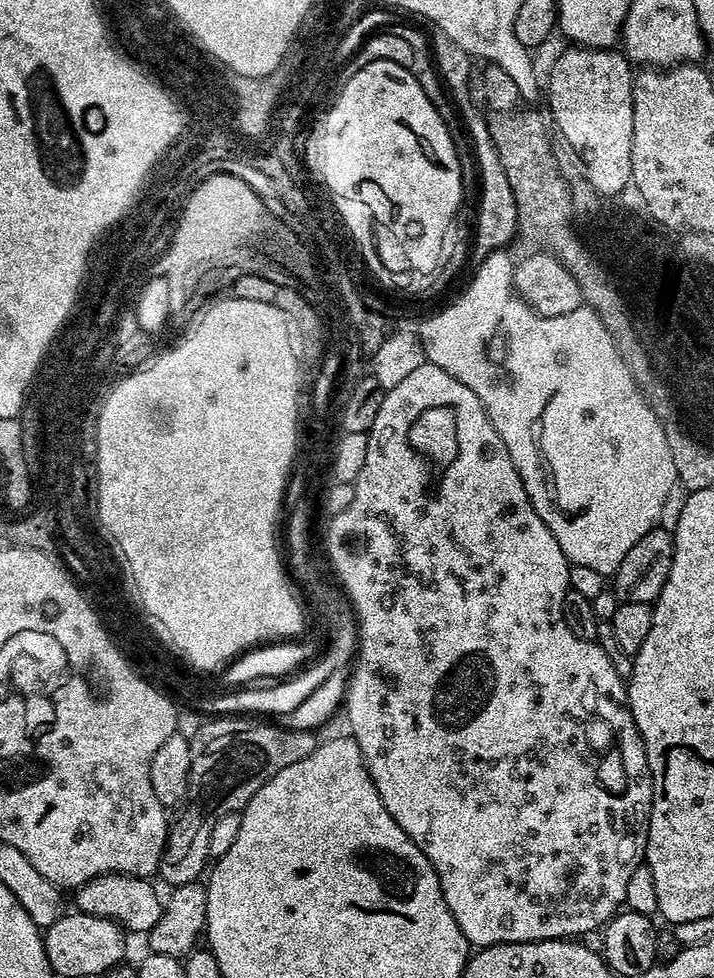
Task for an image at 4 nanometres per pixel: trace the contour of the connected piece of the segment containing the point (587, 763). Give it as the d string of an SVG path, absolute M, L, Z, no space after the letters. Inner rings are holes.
M426 362L426 363L425 363L425 364L423 364L423 365L422 365L422 366L418 366L418 370L413 370L413 371L412 371L412 373L411 373L411 374L410 374L410 375L409 375L409 376L407 376L407 377L406 377L406 378L405 378L405 379L404 379L404 381L403 381L403 382L398 382L398 386L394 386L394 387L393 387L393 388L390 388L390 389L387 389L387 391L385 391L385 393L384 393L384 401L383 401L383 402L382 402L382 406L381 406L381 407L380 407L380 409L378 409L378 416L384 416L384 414L396 414L396 412L394 412L394 410L392 410L392 408L394 408L394 406L410 406L410 408L412 408L412 410L400 410L400 414L416 414L416 412L418 412L418 410L422 410L422 408L424 408L424 406L428 406L428 404L446 404L446 402L448 402L448 404L458 404L458 406L456 406L456 410L460 410L460 424L462 424L462 426L460 426L460 428L456 428L456 430L454 430L454 446L466 446L466 450L452 450L452 454L450 454L450 456L448 456L448 452L444 452L444 458L442 458L442 460L444 460L444 462L446 462L446 466L448 466L448 472L450 472L450 466L464 466L464 470L466 470L466 472L464 472L464 476L462 476L462 480L458 480L458 486L450 486L450 488L452 488L452 490L450 490L450 492L454 492L454 494L450 494L450 492L448 492L448 496L452 496L452 498L440 498L440 496L444 496L444 492L446 492L446 482L444 482L444 476L442 476L442 470L440 470L440 468L436 468L436 470L422 470L422 466L420 466L420 462L418 462L418 456L416 456L416 458L414 458L414 456L412 456L412 454L410 454L410 458L412 458L412 460L410 460L410 462L408 462L408 460L404 460L404 464L402 464L402 462L400 462L400 456L406 456L406 454L404 454L404 452L408 452L408 450L396 450L396 452L390 452L390 450L386 450L386 454L380 454L380 452L378 452L378 448L380 448L380 440L376 440L376 438L386 438L386 434L384 434L384 436L368 436L368 445L367 445L367 446L366 446L366 466L362 466L362 474L358 474L358 478L357 478L357 479L356 479L356 480L355 480L355 481L354 481L354 500L353 500L353 501L352 501L352 503L350 503L350 506L349 506L349 508L348 508L348 509L346 509L346 510L342 510L342 512L341 512L341 513L338 513L338 514L336 514L336 515L333 515L333 516L332 516L332 517L331 517L331 519L329 519L329 520L328 520L328 521L330 521L330 522L329 522L329 524L328 524L328 556L327 556L327 555L326 555L326 560L327 560L327 563L328 563L328 564L329 564L329 565L330 565L330 568L331 568L331 571L332 571L332 568L333 568L333 570L334 570L334 571L336 571L336 576L337 576L337 578L338 578L338 579L340 579L340 584L341 584L341 585L340 585L340 584L339 584L339 587L340 587L340 588L341 588L341 589L342 589L342 591L343 591L343 593L344 593L344 595L345 595L345 597L347 597L347 599L348 599L348 600L349 600L349 601L351 601L351 604L352 604L352 609L353 609L353 611L354 611L354 612L355 612L355 613L356 613L356 617L357 617L357 619L358 619L358 620L359 620L359 647L358 647L358 659L357 659L357 660L356 660L356 661L355 661L355 663L353 663L353 664L352 664L352 665L351 665L351 668L350 668L350 675L349 675L349 678L348 678L348 691L347 691L347 692L345 692L345 693L344 693L344 702L343 702L343 705L342 705L342 708L343 708L343 711L344 711L344 712L345 712L345 713L346 713L346 712L347 712L347 711L348 711L348 724L349 724L349 726L350 726L350 727L352 727L352 729L350 729L350 735L351 735L351 737L352 737L352 739L354 739L354 740L356 740L356 741L357 741L357 742L358 742L358 746L359 746L359 747L360 747L360 749L361 749L361 750L362 750L362 758L363 758L363 759L364 759L364 765L365 765L365 766L366 766L366 767L368 767L368 773L369 773L369 774L370 774L370 778L371 778L371 779L372 779L372 781L373 781L373 782L374 782L374 786L375 786L375 787L376 787L376 789L377 789L377 790L378 790L378 794L379 794L379 795L380 795L380 797L381 797L381 798L382 798L382 806L386 806L386 810L390 810L390 818L394 818L394 822L398 822L398 826L402 826L402 830L406 830L406 834L410 834L410 838L411 838L411 839L412 839L412 841L413 841L413 842L414 842L414 843L415 843L415 844L416 844L416 845L417 845L417 846L418 846L418 850L422 850L422 854L426 854L426 858L427 858L427 859L428 859L428 861L429 861L429 862L430 862L430 866L434 866L434 874L438 874L438 882L439 882L439 883L440 883L440 885L441 885L441 886L442 886L442 894L443 894L443 895L444 895L444 897L445 897L445 898L446 898L446 906L450 906L450 914L454 914L454 922L458 922L458 926L459 926L459 927L460 927L460 929L461 929L461 930L462 930L462 934L463 934L463 935L464 935L464 937L465 937L465 938L467 938L467 939L468 939L468 942L469 942L469 945L472 945L472 946L475 946L475 947L476 947L476 948L477 948L477 949L482 949L482 948L489 948L489 947L490 947L490 946L494 946L494 945L495 945L495 944L525 944L525 943L526 943L526 942L538 942L538 941L539 941L539 940L562 940L562 939L565 939L565 938L584 938L584 935L586 935L586 934L587 934L587 932L592 932L592 931L594 931L594 930L595 930L595 928L596 928L596 931L597 931L597 930L600 930L600 929L603 929L603 927L604 927L604 925L605 925L605 924L607 924L607 923L608 923L608 921L609 921L609 920L611 920L611 919L612 919L612 917L613 917L613 916L615 916L615 915L616 915L616 913L617 913L617 912L619 912L619 911L621 911L621 909L623 909L623 908L624 908L624 907L625 907L625 903L624 903L624 899L625 899L625 898L626 898L626 885L627 885L627 884L629 884L629 882L630 882L630 874L634 874L634 870L635 870L635 869L636 869L636 867L637 867L637 866L639 866L639 864L641 864L641 862L642 862L642 861L643 861L643 860L644 860L644 851L645 851L645 850L646 850L646 842L647 842L647 841L648 841L648 823L649 823L649 822L650 822L650 810L651 810L651 809L652 809L652 772L651 772L651 770L649 770L649 769L648 769L648 759L647 759L647 758L646 758L646 750L645 750L645 749L644 749L644 743L643 743L643 742L642 742L642 738L641 738L641 737L640 737L640 735L639 735L639 734L638 734L638 730L637 730L637 729L636 729L636 723L635 723L635 722L634 722L634 718L633 718L633 717L632 717L632 712L631 712L631 710L629 710L629 709L628 709L628 689L627 689L627 687L626 687L626 682L625 682L625 681L624 681L624 680L623 680L623 679L622 679L622 678L621 678L621 676L620 676L620 675L619 675L619 674L618 674L618 670L614 670L614 666L613 666L613 665L612 665L612 663L611 663L611 662L610 662L610 658L609 658L609 657L608 657L608 656L607 656L607 654L606 654L606 653L605 653L605 652L604 652L604 651L602 651L602 650L601 650L601 649L600 649L600 647L599 647L599 645L598 645L598 644L597 644L597 643L596 643L596 641L595 641L595 640L583 640L583 639L582 639L582 638L578 638L578 637L577 637L577 636L576 636L576 635L574 635L574 633L572 633L572 631L570 631L570 629L568 629L568 627L567 627L567 626L566 626L566 622L565 622L565 621L564 621L564 619L563 619L563 618L562 618L562 602L563 602L563 601L564 601L564 599L565 599L565 598L566 598L566 594L567 594L567 593L568 593L568 591L570 591L570 589L569 589L569 586L568 586L568 570L569 570L569 567L570 567L570 565L569 565L569 562L568 562L568 559L567 559L567 558L566 558L566 554L562 554L562 546L558 546L558 541L557 541L557 540L556 540L556 539L554 539L554 534L550 534L550 530L549 530L549 529L548 529L548 527L546 527L546 522L542 522L542 518L538 518L538 510L534 510L534 506L533 506L533 505L532 505L532 503L531 503L531 502L530 502L530 498L529 498L529 497L528 497L528 495L527 495L527 494L526 494L526 490L525 490L525 489L524 489L524 483L523 483L523 482L522 482L522 478L521 478L521 477L520 477L520 475L519 475L519 474L518 474L518 470L517 470L517 469L516 469L516 467L515 467L515 466L514 466L514 462L513 462L513 461L512 461L512 459L511 459L511 458L510 458L510 454L509 454L509 453L508 453L508 451L507 451L507 450L506 450L506 446L505 446L505 445L504 445L504 443L503 443L503 442L502 442L502 438L498 438L498 430L494 430L494 426L493 426L493 425L492 425L492 423L491 423L491 422L490 422L490 418L489 418L489 417L488 417L488 415L487 415L487 414L486 414L486 410L485 410L485 409L484 409L484 407L483 407L483 406L482 406L482 402L481 402L481 401L480 401L480 399L479 399L479 398L478 398L478 394L474 394L474 390L470 390L470 386L466 386L466 385L465 385L465 384L463 384L463 383L462 383L462 382L458 382L458 378L454 378L454 377L453 377L453 376L451 376L451 375L450 375L450 374L446 374L446 370L442 370L442 369L441 369L441 368L439 368L439 367L438 367L438 366L434 366L434 365L433 365L433 364L430 364L430 363L427 363L427 362ZM410 464L412 464L412 470L414 470L414 474L418 474L418 476L412 476L412 478L408 478L408 476L406 476L406 474L408 474L408 470L410 470ZM394 470L398 470L398 474L402 474L402 476L398 476L398 478L388 478L388 476L384 476L384 474L396 474L396 472L394 472Z

